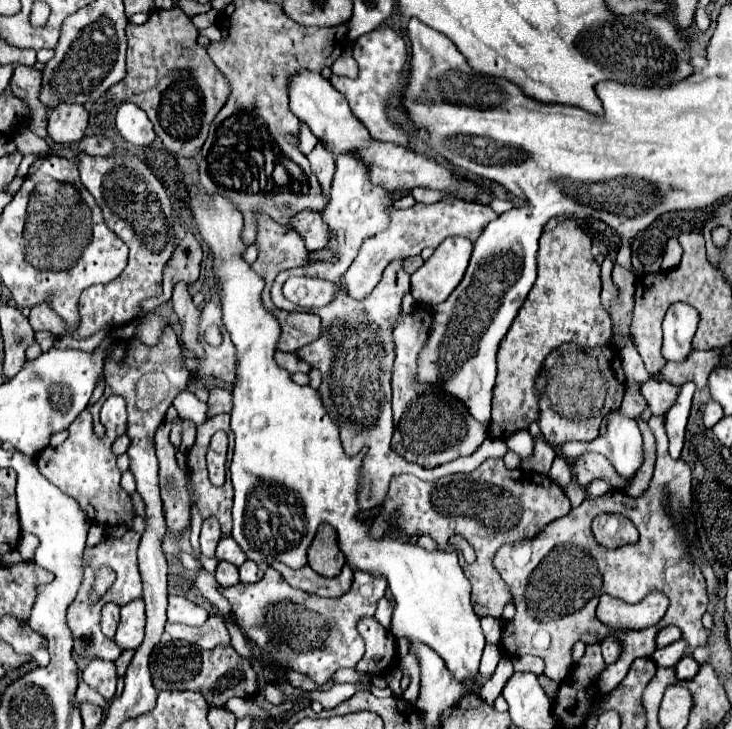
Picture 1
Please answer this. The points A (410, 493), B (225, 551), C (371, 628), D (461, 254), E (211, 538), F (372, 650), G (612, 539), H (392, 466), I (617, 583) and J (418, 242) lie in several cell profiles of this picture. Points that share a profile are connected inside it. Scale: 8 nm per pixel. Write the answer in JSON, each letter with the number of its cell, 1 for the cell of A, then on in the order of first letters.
{"A":1,"B":2,"C":3,"D":4,"E":5,"F":3,"G":6,"H":7,"I":8,"J":9}

